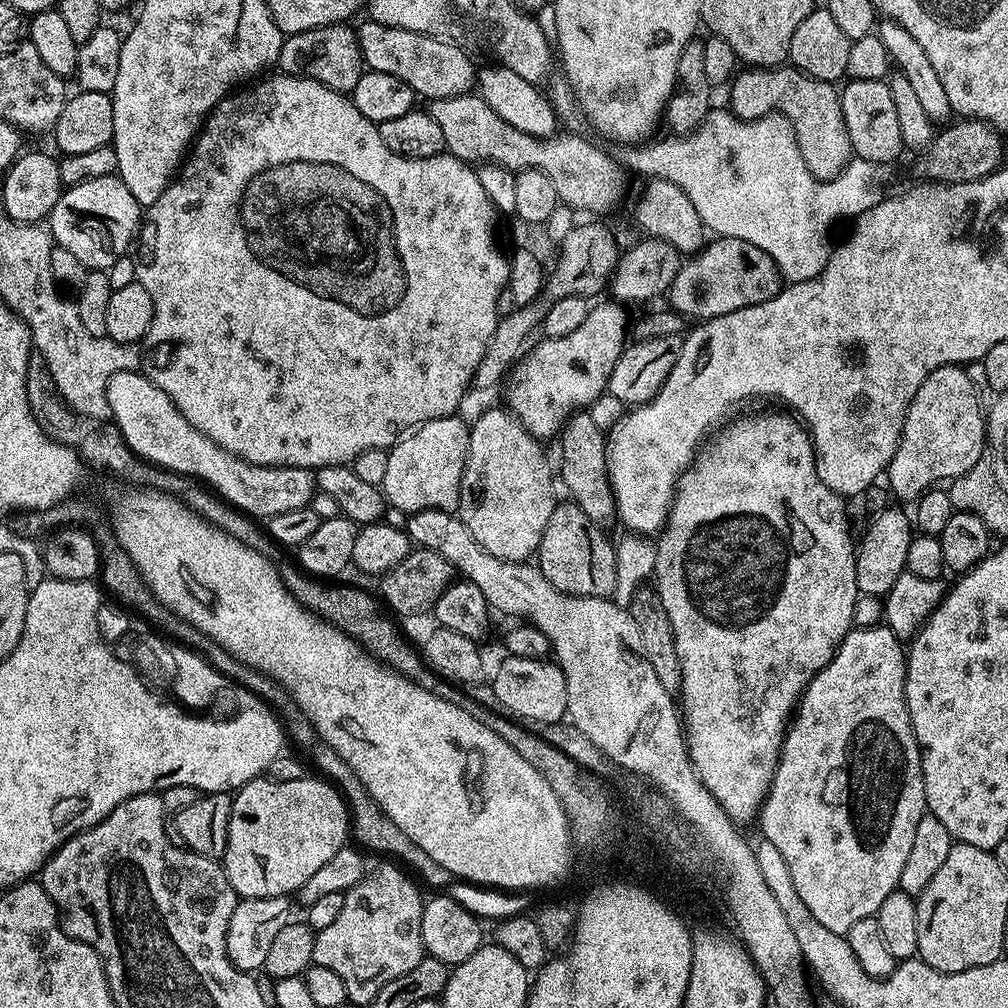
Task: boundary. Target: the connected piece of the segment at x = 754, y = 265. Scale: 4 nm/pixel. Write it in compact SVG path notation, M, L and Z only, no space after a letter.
M716 236L681 263L674 282L667 290L666 300L672 303L669 304L671 311L703 322L734 314L734 310L742 310L746 306L758 306L758 302L777 296L781 287L782 277L770 254L758 250L758 246L750 246L750 242L742 242L742 238Z

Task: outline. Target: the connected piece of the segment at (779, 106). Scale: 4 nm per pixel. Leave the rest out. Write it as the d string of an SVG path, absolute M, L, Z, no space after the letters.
M783 64L779 68L749 67L743 69L733 77L729 90L729 109L740 120L757 120L762 115L762 112L770 111L780 111L787 117L795 132L799 153L802 154L807 169L814 174L816 180L830 181L841 175L845 165L852 158L852 143L849 140L849 135L846 134L846 124L842 115L839 91L831 81L814 79L812 76L800 72L791 64Z

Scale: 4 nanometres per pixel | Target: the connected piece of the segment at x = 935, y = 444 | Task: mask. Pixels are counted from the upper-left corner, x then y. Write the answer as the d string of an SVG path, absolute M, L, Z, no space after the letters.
M947 364L934 370L918 386L918 394L910 402L910 410L906 414L904 432L898 442L898 450L888 463L886 481L892 492L900 500L915 502L921 494L941 482L951 482L957 476L966 474L975 464L981 463L986 456L986 412L980 409L980 396L976 393L976 384L967 376L963 367Z

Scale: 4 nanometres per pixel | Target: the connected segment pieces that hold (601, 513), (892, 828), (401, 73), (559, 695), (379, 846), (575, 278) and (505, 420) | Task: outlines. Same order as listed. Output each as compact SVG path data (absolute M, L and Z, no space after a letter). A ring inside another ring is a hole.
M581 410L572 413L568 421L564 423L564 427L558 433L558 441L560 440L560 468L558 464L558 476L562 481L562 488L569 492L571 503L579 506L582 514L586 514L588 518L601 526L607 525L608 519L616 516L616 499L614 498L614 490L612 483L608 477L608 446L606 443L606 432L600 424L591 416L591 411Z
M853 627L845 636L834 658L818 675L808 683L799 705L789 723L784 744L780 747L780 761L776 773L772 776L772 785L768 788L768 796L758 809L758 825L764 831L763 839L775 846L782 854L782 859L790 869L790 879L794 881L794 890L798 890L798 898L806 902L806 910L826 926L826 930L834 930L847 934L854 922L862 922L862 918L875 916L876 911L890 898L890 894L900 887L902 866L906 866L906 858L910 854L910 845L914 843L914 833L918 830L918 822L926 815L924 803L924 775L920 765L920 747L910 722L910 714L906 706L906 659L905 645L897 638L891 628Z
M369 19L367 23L358 28L358 39L362 58L371 71L402 78L406 86L416 91L417 97L424 99L425 96L428 102L473 91L478 68L472 65L473 57L465 49L457 44L449 44L447 40L418 34L414 30L379 24L374 19Z
M511 654L505 657L505 660L496 668L496 677L491 677L490 680L494 694L498 694L500 708L524 722L564 720L568 715L568 695L566 678L560 665L548 658Z
M333 748L331 750L322 750L322 756L324 758L320 758L320 761L318 761L318 758L313 758L311 763L319 771L324 771L325 774L323 773L323 775L329 781L335 782L338 785L339 791L346 797L347 803L350 805L351 815L354 817L354 823L351 825L350 832L354 840L356 836L357 841L355 840L355 843L369 853L371 853L370 851L385 852L388 855L385 857L395 858L397 861L405 860L405 862L400 862L407 865L413 873L420 872L421 877L419 876L419 879L421 881L424 879L430 887L436 888L432 890L447 889L454 880L450 870L446 870L446 866L441 866L438 862L434 862L434 858L430 858L430 854L426 854L426 850L422 850L422 846L410 842L410 838L406 838L406 834L402 834L402 830L398 830L398 826L394 826L394 822L390 822L388 815L381 810L380 804L374 802L372 795L368 793L366 786L358 778L358 774L350 768ZM392 856L397 856L397 858Z
M576 224L559 243L558 258L554 268L547 275L544 296L547 301L558 298L584 297L594 298L603 289L607 289L613 270L620 257L613 234L600 224Z
M507 407L488 408L475 421L471 421L468 430L468 457L464 463L464 473L462 474L462 482L460 483L460 507L458 515L464 526L470 530L470 534L474 534L474 538L483 548L490 550L490 554L494 554L494 558L502 558L503 560L527 561L529 558L537 555L540 543L542 542L542 534L546 530L546 522L550 522L550 514L556 509L558 497L556 497L556 488L558 492L558 484L554 479L554 468L548 465L548 456L544 453L545 445L537 440L535 436L526 430L526 426L522 426L522 422L518 422L518 418Z

